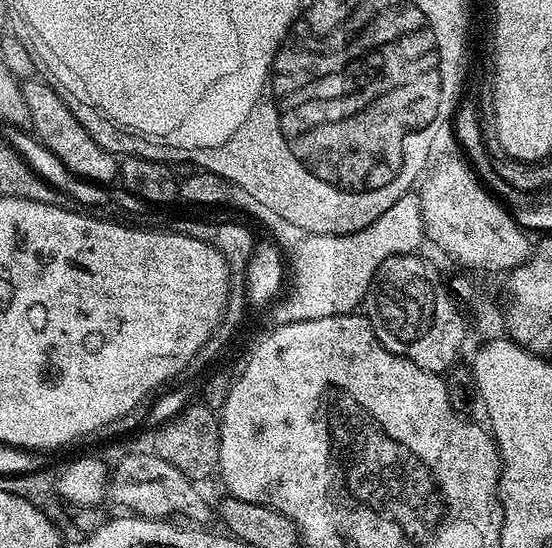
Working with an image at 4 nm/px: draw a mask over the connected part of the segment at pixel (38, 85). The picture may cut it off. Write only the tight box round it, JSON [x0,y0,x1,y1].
[23,80,118,184]

